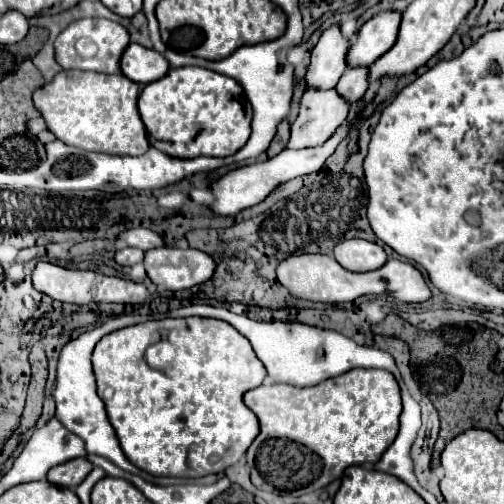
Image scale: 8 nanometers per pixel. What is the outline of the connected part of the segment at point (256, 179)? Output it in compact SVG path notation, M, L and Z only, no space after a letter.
M343 123L337 133L333 133L323 145L319 147L305 147L305 149L285 149L283 153L279 153L277 157L273 159L267 159L263 163L255 163L255 165L247 165L247 167L239 167L235 171L229 171L225 177L221 177L219 181L215 181L211 185L213 193L215 193L215 201L211 203L211 211L217 213L217 215L223 215L223 217L229 217L229 215L235 215L239 213L241 209L247 209L247 207L253 207L257 203L261 203L277 185L289 181L289 179L295 179L295 177L301 177L301 175L309 175L309 173L317 173L323 163L327 161L327 157L337 149L337 145L349 135L351 131L351 125L353 123Z

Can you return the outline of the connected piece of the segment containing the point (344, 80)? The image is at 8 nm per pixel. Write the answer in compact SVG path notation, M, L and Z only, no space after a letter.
M347 67L343 77L337 83L337 89L349 97L349 103L355 103L363 97L369 87L369 67Z

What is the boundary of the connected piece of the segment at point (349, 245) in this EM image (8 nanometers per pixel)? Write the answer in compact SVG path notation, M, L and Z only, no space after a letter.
M349 239L335 247L335 259L349 271L375 271L387 261L381 245L365 239Z

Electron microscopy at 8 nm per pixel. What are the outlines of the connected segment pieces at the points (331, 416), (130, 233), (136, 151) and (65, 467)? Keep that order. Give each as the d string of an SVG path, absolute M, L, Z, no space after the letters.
M351 369L339 377L303 389L293 385L259 385L247 391L243 401L259 419L259 435L249 447L249 451L255 451L257 471L279 493L293 497L327 487L331 481L341 479L343 471L351 465L377 463L381 453L393 443L393 437L397 437L401 415L399 385L395 377L383 369Z
M137 227L137 229L127 229L123 233L117 235L117 241L123 245L123 247L137 247L141 251L147 251L147 249L153 249L153 247L163 247L163 239L151 231L151 229L143 229L143 227Z
M61 71L53 81L45 83L33 93L33 103L43 115L47 127L55 137L67 145L79 147L83 151L99 151L109 155L143 155L149 149L149 139L139 117L137 99L139 85L129 81L125 75L101 75L95 71Z
M85 457L71 459L67 463L51 467L49 473L47 473L47 481L57 485L57 487L71 489L71 487L77 487L91 469L93 469L93 465Z

